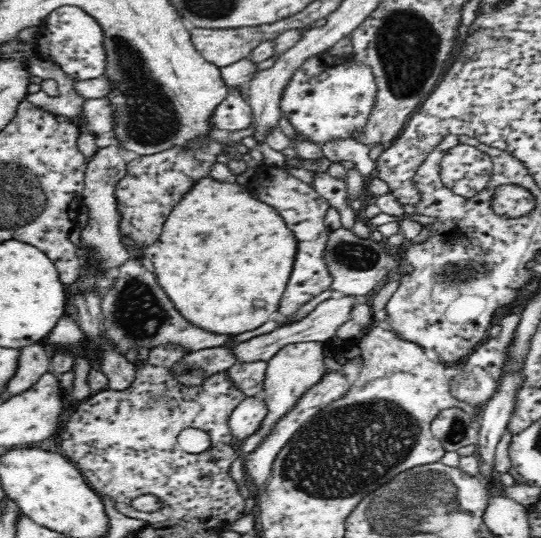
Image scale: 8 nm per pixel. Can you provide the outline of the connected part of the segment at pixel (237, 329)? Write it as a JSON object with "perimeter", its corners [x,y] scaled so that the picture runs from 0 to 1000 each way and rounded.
{"perimeter":[[[366,331],[307,405],[294,442],[264,461],[298,535],[327,576],[384,617],[438,625],[486,606],[510,589],[514,565],[542,506],[549,441],[505,381],[471,368],[455,342],[436,335]]]}

